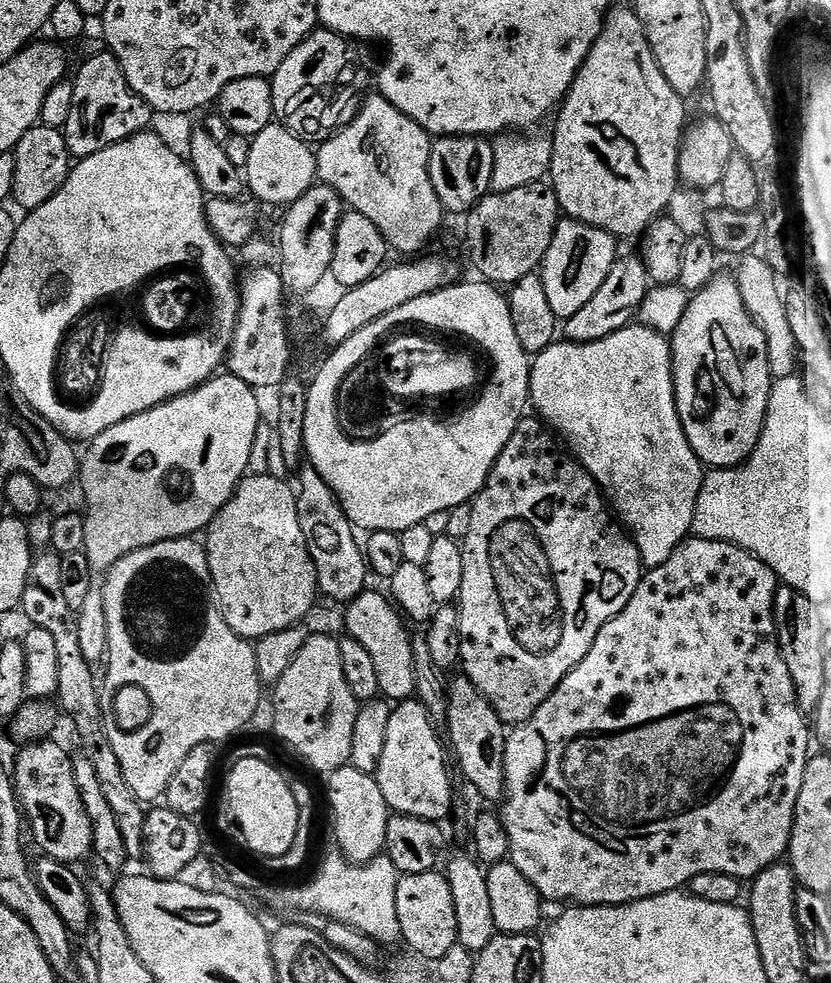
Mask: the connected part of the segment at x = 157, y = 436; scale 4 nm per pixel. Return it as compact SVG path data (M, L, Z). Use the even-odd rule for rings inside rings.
M217 374L205 384L200 384L192 392L182 394L178 398L168 400L165 404L154 406L134 418L126 418L126 422L118 422L118 426L110 426L96 439L87 445L88 453L83 453L82 463L78 468L78 484L84 487L84 500L88 503L88 512L83 513L86 522L86 546L84 551L88 555L88 561L93 573L104 574L112 568L120 559L126 558L131 552L152 547L156 543L165 543L167 540L182 540L195 537L195 532L203 533L216 515L223 510L226 502L236 492L241 482L249 475L250 450L254 450L254 438L258 434L258 426L262 422L260 416L260 400L257 389L251 388L246 382L242 382L237 376L231 374Z

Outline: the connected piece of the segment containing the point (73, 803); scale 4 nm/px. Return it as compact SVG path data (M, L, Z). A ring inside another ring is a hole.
M37 742L26 744L19 749L20 757L14 764L14 783L16 796L20 799L23 819L30 829L30 836L36 839L36 844L43 855L54 858L58 862L69 866L79 865L79 860L93 855L92 827L90 818L86 818L86 806L82 806L82 798L78 794L78 785L74 783L74 770L72 769L72 756L60 744L53 742Z

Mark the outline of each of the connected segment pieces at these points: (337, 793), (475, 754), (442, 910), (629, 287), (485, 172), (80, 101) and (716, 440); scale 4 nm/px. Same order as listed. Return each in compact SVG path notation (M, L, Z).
M351 766L339 768L328 780L328 804L332 807L332 828L336 831L339 855L351 864L368 864L384 852L390 809L375 775Z
M460 674L458 678L449 683L448 686L448 723L446 725L446 736L450 741L454 760L460 763L460 772L476 787L480 796L488 800L499 801L504 795L504 755L506 754L506 725L500 716L488 704L488 700L474 686L474 682L468 680L467 676Z
M433 870L426 874L401 875L396 891L398 902L398 926L400 940L408 943L408 948L416 956L428 962L443 958L458 943L458 913L454 910L454 890L450 890L450 882L443 871Z
M632 254L625 260L624 257L617 259L610 274L606 274L606 282L602 282L598 294L594 294L594 298L590 298L590 302L586 302L586 306L582 306L582 310L578 310L578 314L563 321L563 339L573 344L598 342L602 338L628 327L637 319L649 287L648 271L639 255Z
M441 136L433 139L430 150L430 182L442 202L445 213L467 214L489 195L494 174L494 144L482 136Z
M105 50L97 56L87 57L83 62L85 64L77 70L76 77L71 81L74 86L74 106L70 106L70 118L62 129L66 146L76 158L98 154L98 150L106 150L134 134L143 132L154 119L152 107L126 82L126 74L111 52Z
M717 275L689 299L682 320L670 334L670 343L676 409L694 454L712 470L738 467L752 457L760 441L773 378L766 354L766 334L762 334L755 318L746 310L740 286L731 275Z

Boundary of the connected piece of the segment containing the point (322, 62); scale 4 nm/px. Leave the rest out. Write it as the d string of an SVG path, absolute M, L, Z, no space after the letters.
M314 31L285 58L270 78L275 119L294 135L309 142L323 142L359 114L362 96L348 92L344 85L356 88L360 84L360 68L356 65L356 52L351 47L355 48L336 32Z

